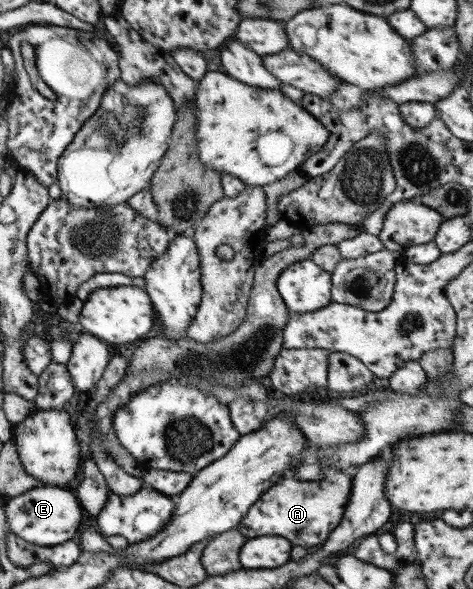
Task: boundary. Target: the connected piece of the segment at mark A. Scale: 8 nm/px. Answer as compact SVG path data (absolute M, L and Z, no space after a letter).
M328 468L319 470L324 476L321 480L281 478L249 506L247 513L235 525L237 531L247 540L259 536L279 536L284 537L292 546L307 548L322 544L329 532L341 521L350 493L350 477L354 471Z

